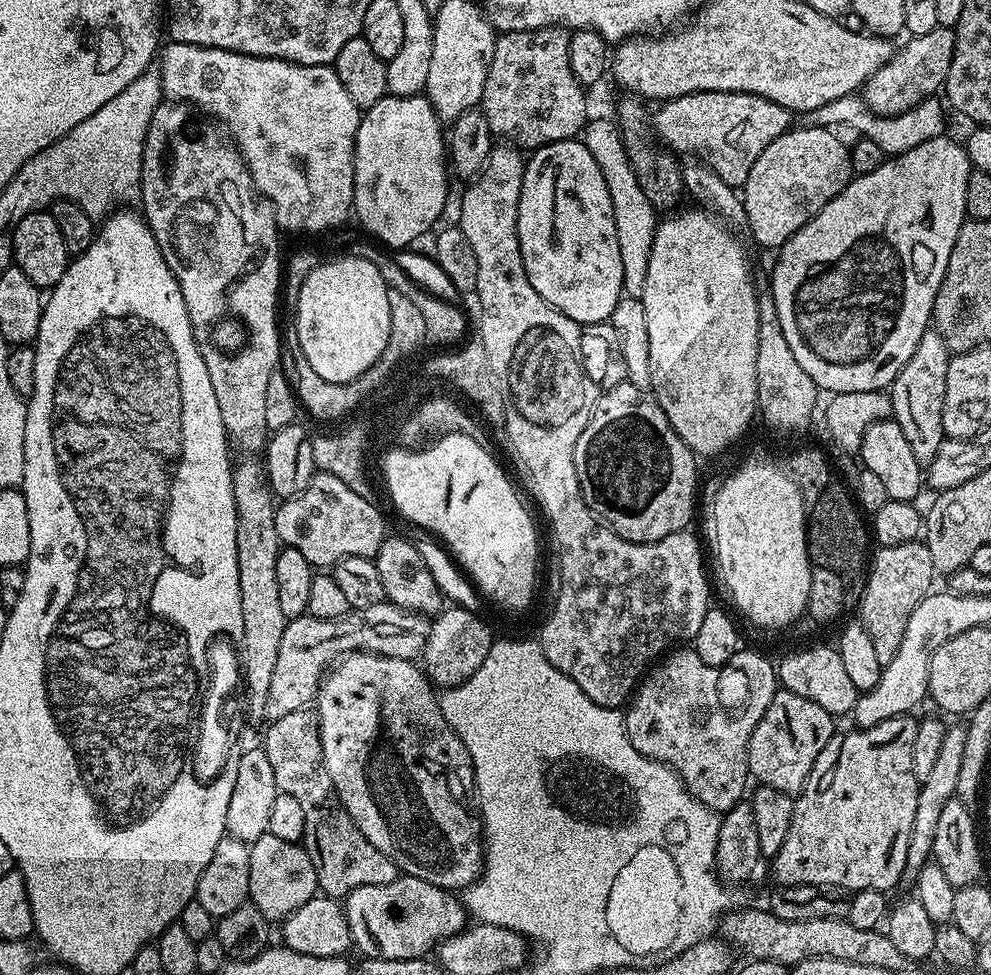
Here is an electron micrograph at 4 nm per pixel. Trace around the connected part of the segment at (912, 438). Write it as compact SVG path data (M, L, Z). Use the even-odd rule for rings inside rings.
M935 330L924 332L918 342L918 350L910 354L910 362L897 372L890 385L892 399L891 419L902 426L902 434L906 434L906 442L910 442L910 450L914 450L914 458L927 462L938 454L938 446L945 440L942 430L942 402L946 394L946 370L950 353L942 334Z

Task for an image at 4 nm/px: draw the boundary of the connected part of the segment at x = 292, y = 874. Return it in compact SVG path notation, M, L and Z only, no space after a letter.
M267 832L262 838L251 841L250 844L250 890L248 899L270 922L283 922L287 916L294 914L298 906L306 906L312 896L317 895L316 871L314 862L310 862L310 854L304 849L303 843L285 842L283 838L274 838Z

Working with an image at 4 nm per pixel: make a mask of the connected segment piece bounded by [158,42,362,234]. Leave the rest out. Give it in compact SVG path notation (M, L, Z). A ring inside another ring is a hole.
M168 42L168 45L166 44L163 45L162 51L158 56L160 81L164 87L165 97L172 102L187 102L199 109L201 113L215 118L223 125L227 135L234 141L236 149L240 151L240 157L244 159L244 165L248 167L248 173L252 176L253 188L256 189L263 199L271 204L276 215L277 225L285 233L325 232L325 234L328 234L333 230L339 229L345 223L343 220L350 216L350 213L353 211L354 146L356 145L356 131L360 125L362 110L358 106L354 106L354 98L350 98L346 86L342 86L342 78L338 78L335 67L326 64L306 66L305 64L295 64L289 60L247 56L246 54L238 54L230 50L203 48L202 46L190 46L189 44L177 44L175 42Z

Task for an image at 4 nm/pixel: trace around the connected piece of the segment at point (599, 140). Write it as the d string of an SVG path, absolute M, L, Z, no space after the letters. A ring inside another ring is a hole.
M589 119L584 126L582 139L586 150L594 154L594 162L598 162L602 170L602 178L606 178L606 190L610 190L610 202L614 206L614 226L618 234L617 253L622 254L623 295L640 297L646 286L646 266L650 266L650 254L658 223L658 209L652 205L650 198L646 198L642 186L638 186L638 178L634 178L634 170L630 166L630 158L624 149L615 119Z

